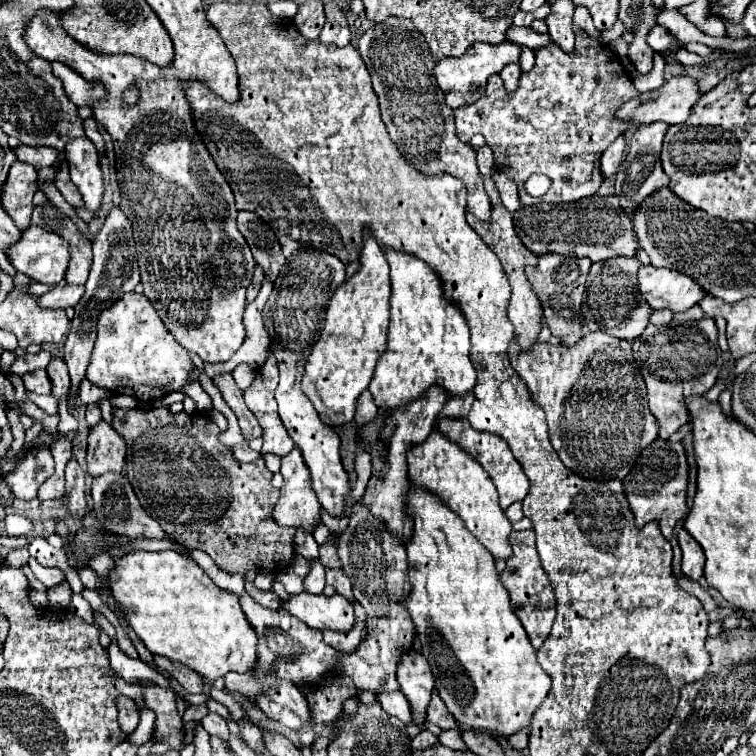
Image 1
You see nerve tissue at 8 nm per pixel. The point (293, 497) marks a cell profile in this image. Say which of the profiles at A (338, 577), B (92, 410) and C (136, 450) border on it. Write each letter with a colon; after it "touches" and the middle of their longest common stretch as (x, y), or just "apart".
A: apart
B: apart
C: touches (273, 517)

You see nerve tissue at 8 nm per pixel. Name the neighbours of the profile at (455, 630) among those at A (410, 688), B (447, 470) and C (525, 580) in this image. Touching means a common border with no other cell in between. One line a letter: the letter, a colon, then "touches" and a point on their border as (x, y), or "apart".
A: touches (431, 671)
B: touches (458, 517)
C: touches (515, 613)

